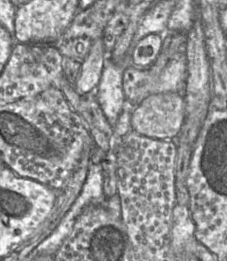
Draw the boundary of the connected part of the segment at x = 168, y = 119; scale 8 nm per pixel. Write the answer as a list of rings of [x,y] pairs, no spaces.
[[[157,93],[135,104],[131,114],[131,127],[140,135],[176,141],[185,119],[186,105],[183,94]]]

